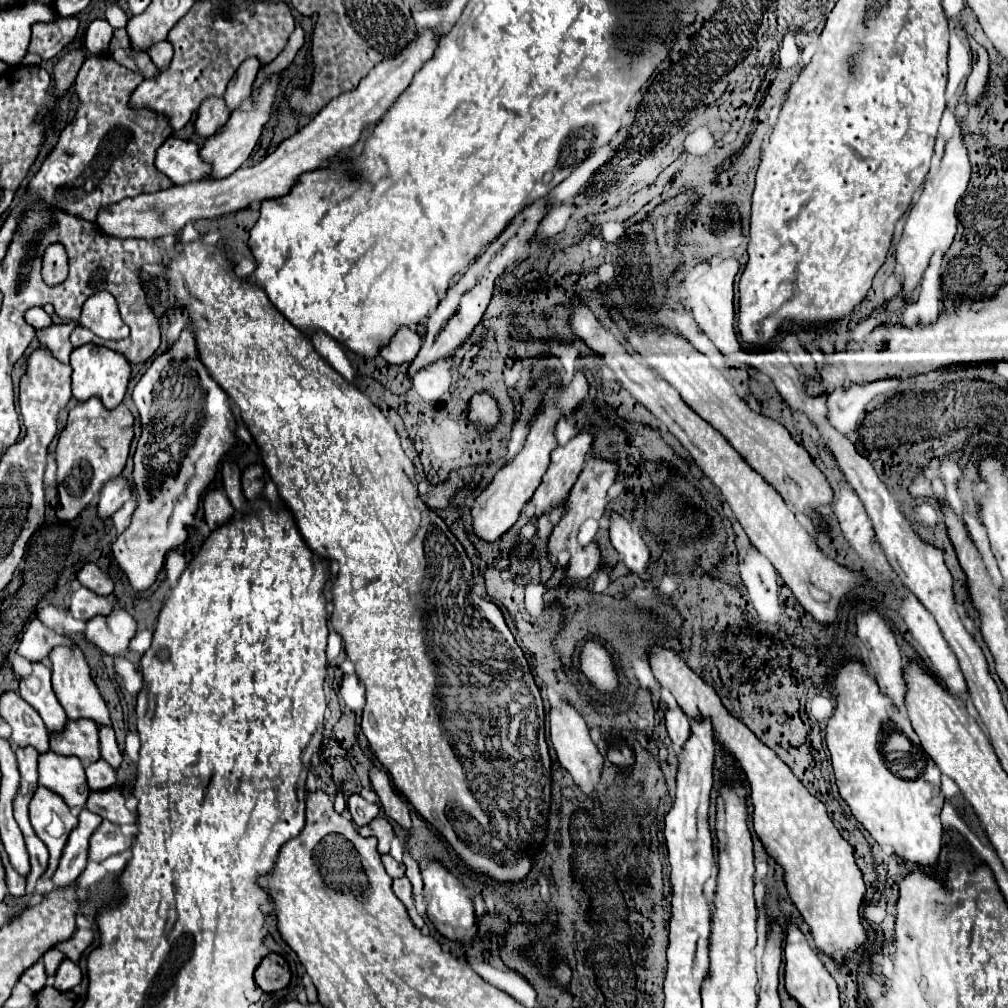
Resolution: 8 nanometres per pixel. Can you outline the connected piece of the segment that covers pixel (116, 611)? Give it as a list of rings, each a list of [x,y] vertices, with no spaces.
[[[113,608],[107,616],[95,616],[85,622],[83,636],[87,642],[101,648],[105,654],[115,656],[127,650],[129,640],[135,636],[135,620],[123,608]]]

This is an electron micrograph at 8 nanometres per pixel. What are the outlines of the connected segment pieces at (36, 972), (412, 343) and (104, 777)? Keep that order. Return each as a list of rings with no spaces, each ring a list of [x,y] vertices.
[[[35,962],[31,968],[27,968],[21,978],[19,978],[23,984],[27,984],[33,992],[39,992],[39,988],[45,986],[45,970],[43,970],[43,962]]]
[[[401,328],[395,334],[395,338],[391,338],[389,346],[381,350],[381,356],[391,364],[405,364],[417,356],[421,346],[423,346],[423,338],[415,330]]]
[[[103,758],[87,764],[85,768],[87,782],[91,790],[103,790],[103,788],[117,788],[117,776],[111,764],[107,764]]]

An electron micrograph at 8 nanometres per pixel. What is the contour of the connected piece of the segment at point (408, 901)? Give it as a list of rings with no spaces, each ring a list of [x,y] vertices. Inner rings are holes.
[[[395,878],[393,880],[393,892],[397,894],[397,898],[405,904],[405,908],[411,912],[415,910],[415,902],[411,898],[411,884],[407,878]]]

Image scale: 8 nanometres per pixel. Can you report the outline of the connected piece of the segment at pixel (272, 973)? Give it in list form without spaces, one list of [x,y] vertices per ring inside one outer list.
[[[269,954],[263,958],[255,972],[257,986],[265,992],[275,992],[285,988],[291,982],[291,970],[289,964],[285,962],[283,956],[279,954]]]

